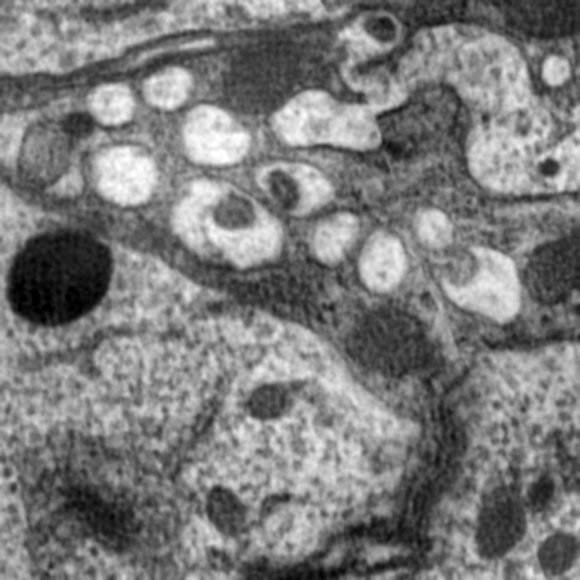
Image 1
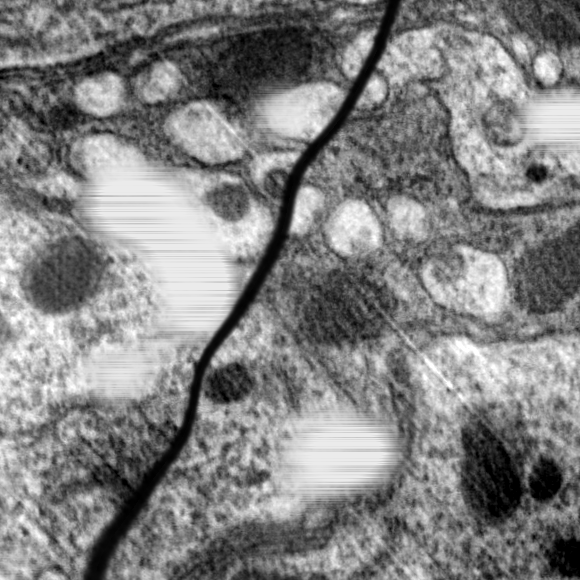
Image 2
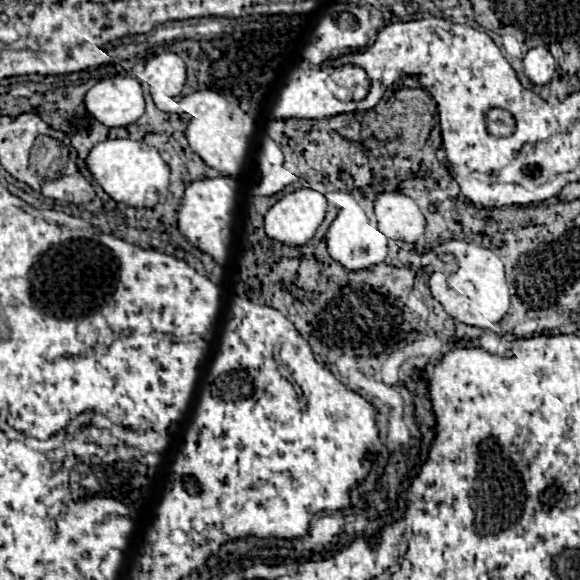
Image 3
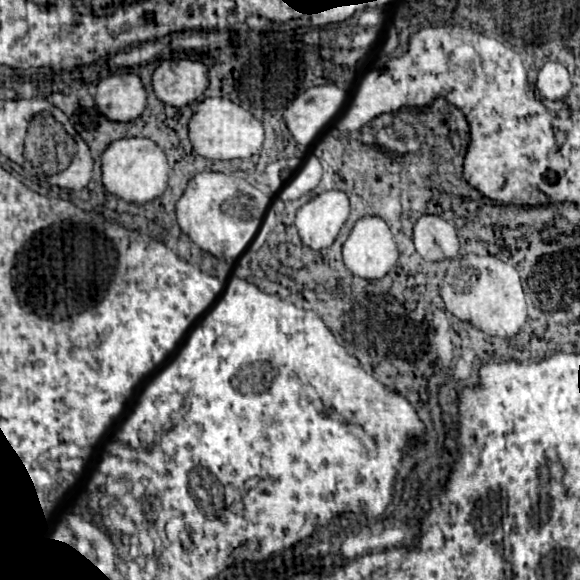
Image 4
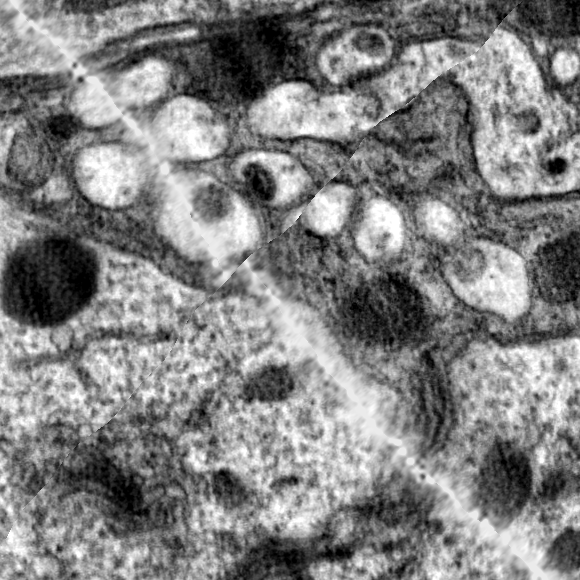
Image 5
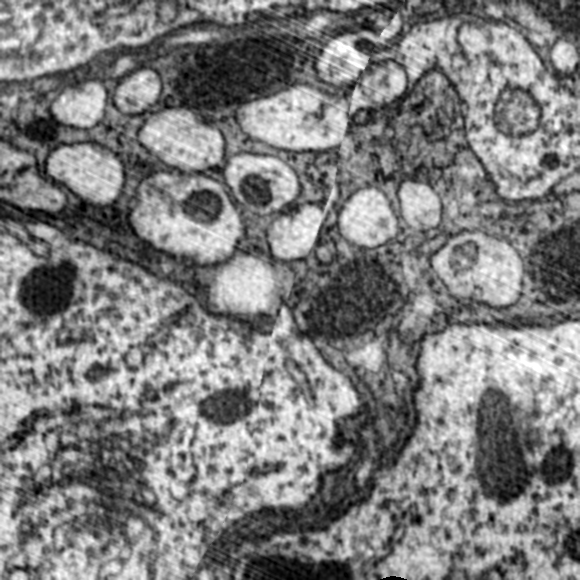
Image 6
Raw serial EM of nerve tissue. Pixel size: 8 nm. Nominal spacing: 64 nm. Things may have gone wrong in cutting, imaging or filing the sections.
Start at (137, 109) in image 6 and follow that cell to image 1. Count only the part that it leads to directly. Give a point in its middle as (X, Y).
(167, 88)

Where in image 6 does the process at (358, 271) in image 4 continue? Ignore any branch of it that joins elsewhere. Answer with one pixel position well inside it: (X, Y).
(367, 221)

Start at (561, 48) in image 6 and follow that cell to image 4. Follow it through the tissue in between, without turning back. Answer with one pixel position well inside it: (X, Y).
(554, 81)

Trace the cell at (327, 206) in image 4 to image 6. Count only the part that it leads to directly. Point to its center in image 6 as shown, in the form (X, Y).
(294, 235)

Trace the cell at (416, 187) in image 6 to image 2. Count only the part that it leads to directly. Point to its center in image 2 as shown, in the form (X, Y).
(408, 220)

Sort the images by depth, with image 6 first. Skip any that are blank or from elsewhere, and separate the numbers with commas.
6, 2, 3, 5, 1, 4

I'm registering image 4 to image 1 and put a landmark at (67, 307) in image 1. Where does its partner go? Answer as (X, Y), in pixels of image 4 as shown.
(74, 302)

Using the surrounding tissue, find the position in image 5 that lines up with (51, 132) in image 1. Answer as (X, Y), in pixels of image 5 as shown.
(41, 133)

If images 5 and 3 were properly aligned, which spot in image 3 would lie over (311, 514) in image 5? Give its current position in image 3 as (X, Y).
(293, 519)

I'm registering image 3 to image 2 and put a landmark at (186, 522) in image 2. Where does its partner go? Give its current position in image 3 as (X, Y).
(182, 526)

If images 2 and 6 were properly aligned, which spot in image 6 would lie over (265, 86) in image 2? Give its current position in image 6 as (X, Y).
(247, 94)

